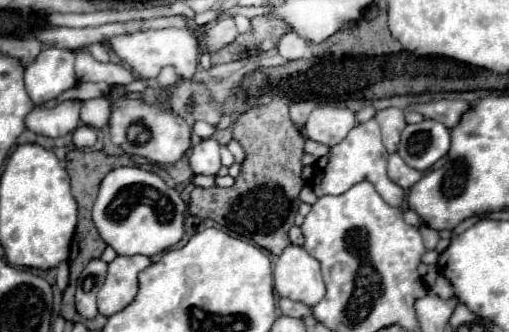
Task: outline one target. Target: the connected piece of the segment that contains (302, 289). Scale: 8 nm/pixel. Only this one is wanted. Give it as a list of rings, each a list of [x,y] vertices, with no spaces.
[[[299,245],[285,247],[273,267],[273,277],[279,297],[301,301],[313,307],[325,295],[319,261],[309,257],[309,253],[305,253],[305,249]]]

